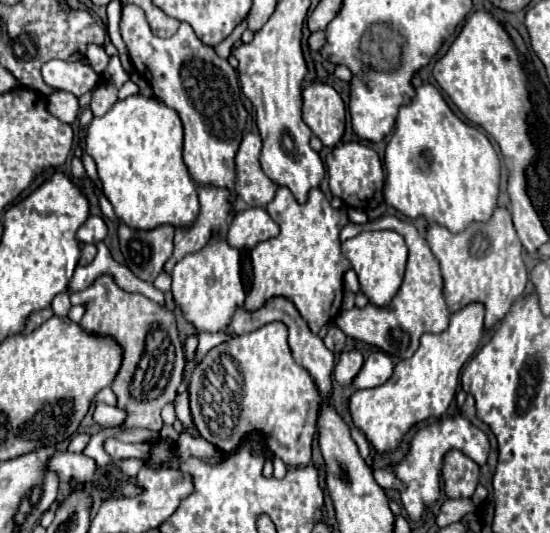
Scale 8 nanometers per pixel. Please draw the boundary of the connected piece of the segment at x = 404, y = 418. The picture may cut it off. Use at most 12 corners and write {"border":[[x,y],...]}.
{"border":[[484,305],[420,337],[350,415],[378,453],[450,407],[484,335]]}

